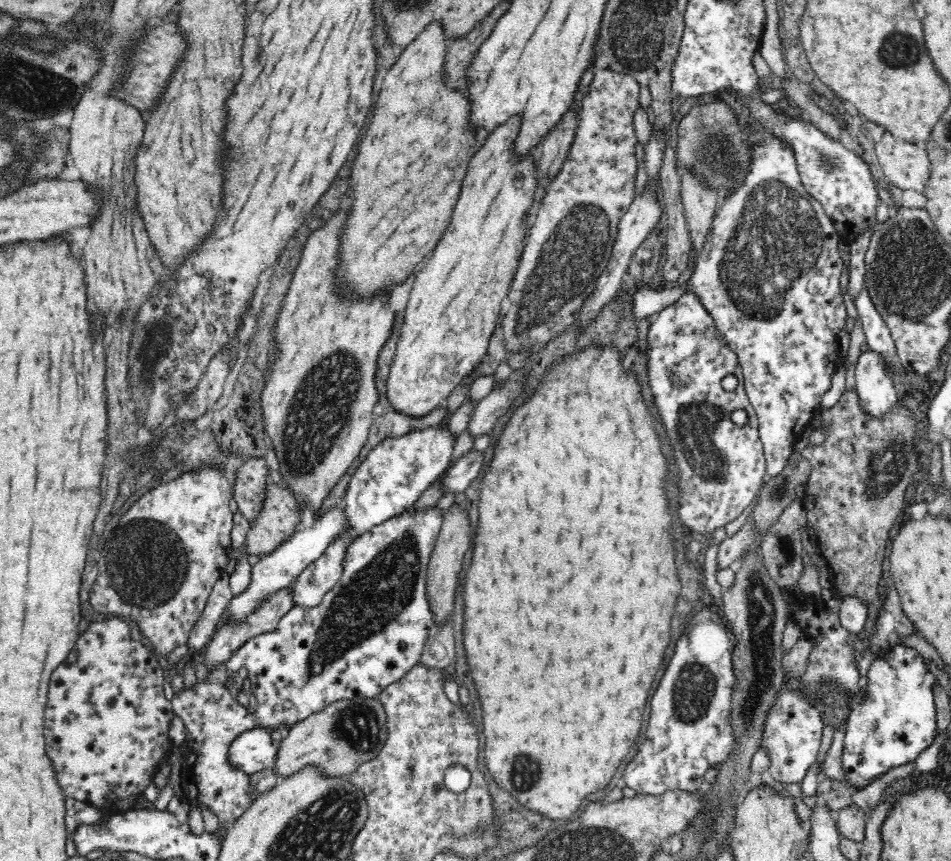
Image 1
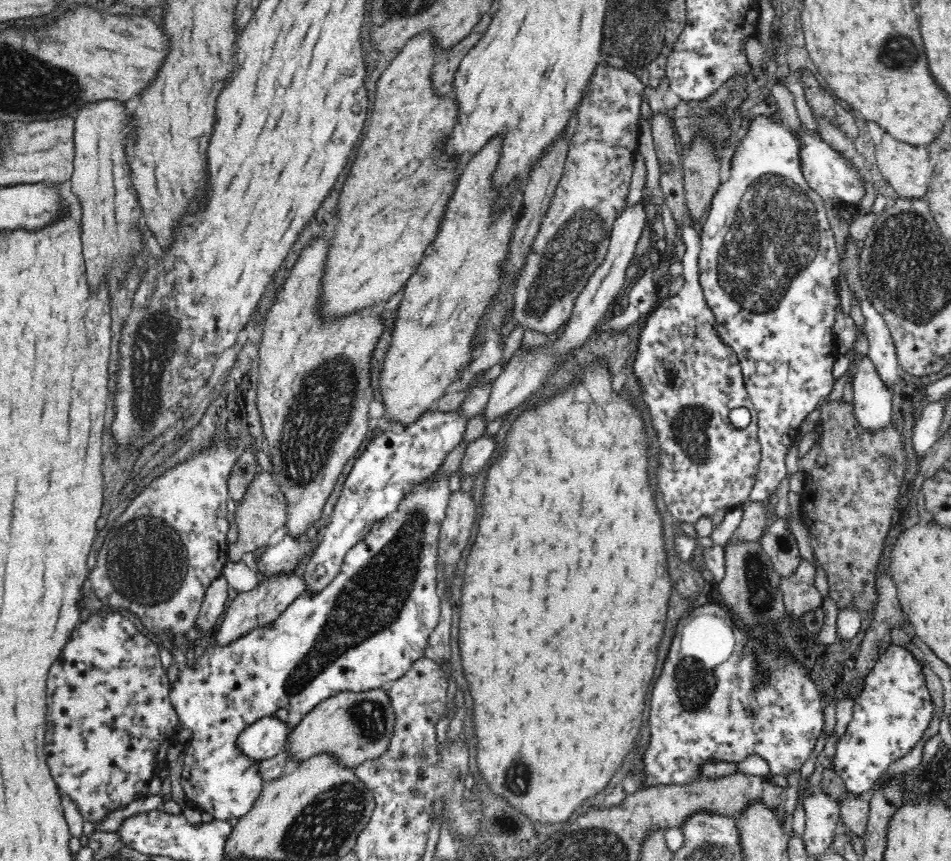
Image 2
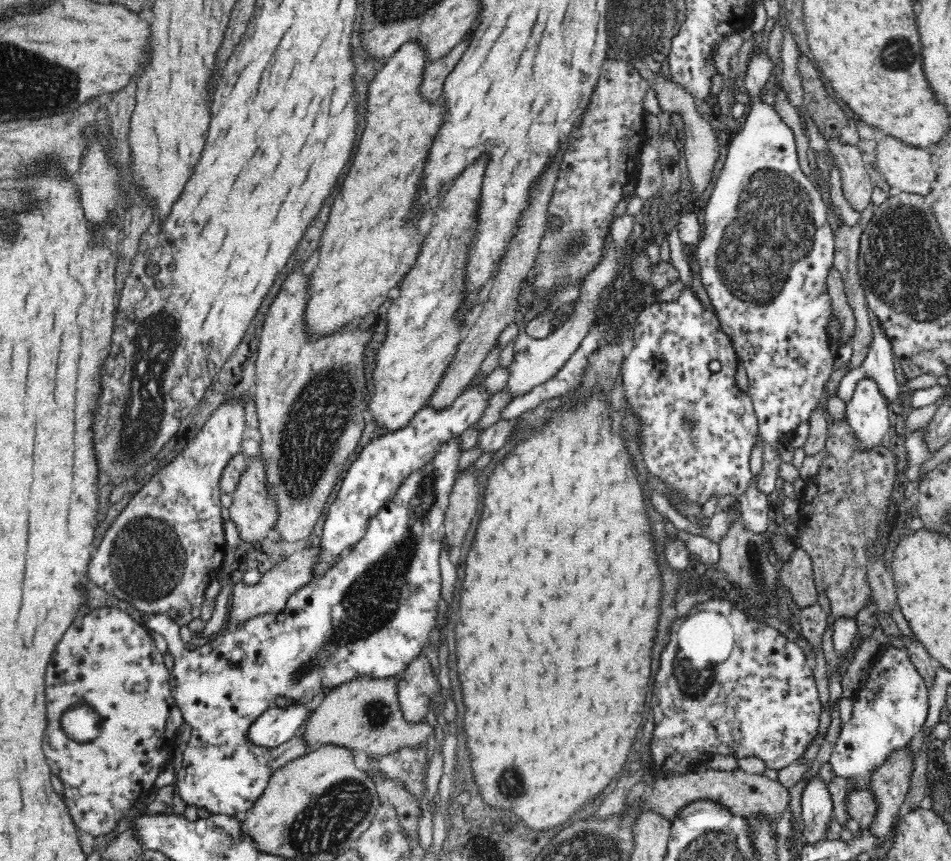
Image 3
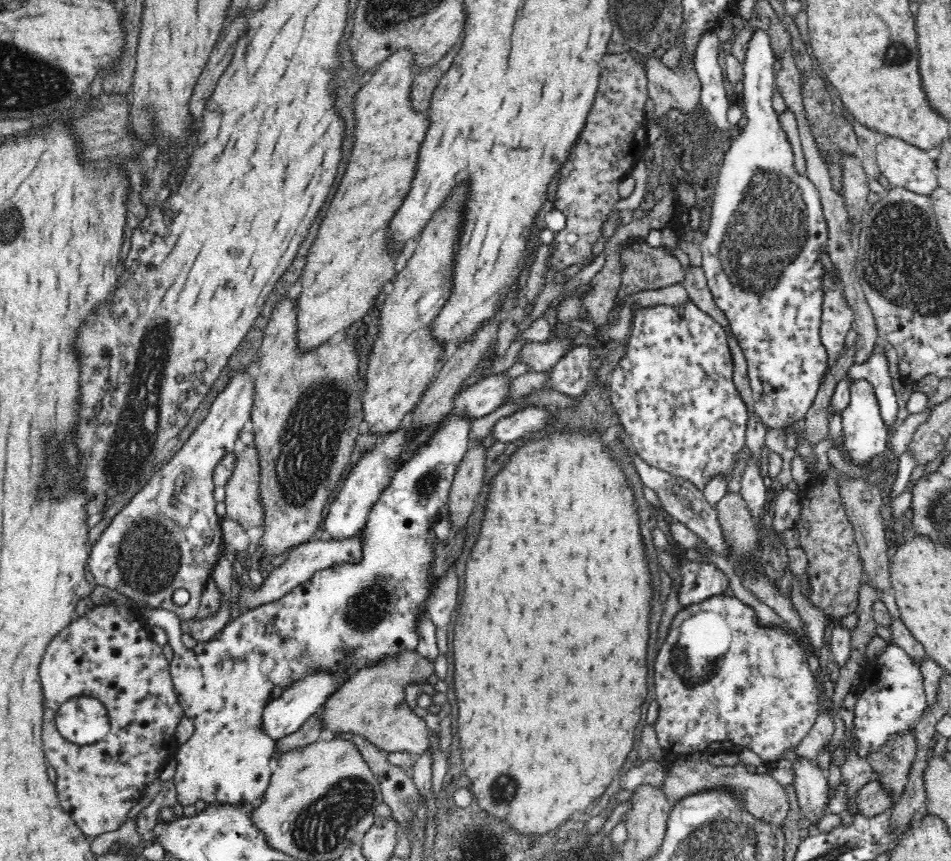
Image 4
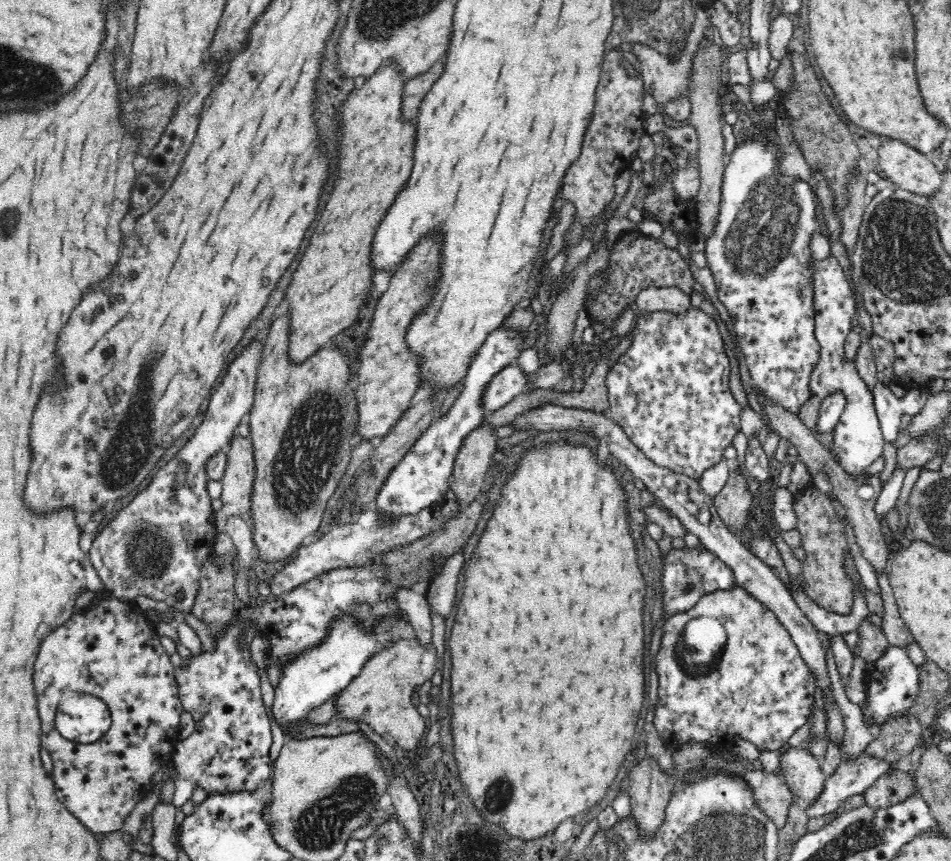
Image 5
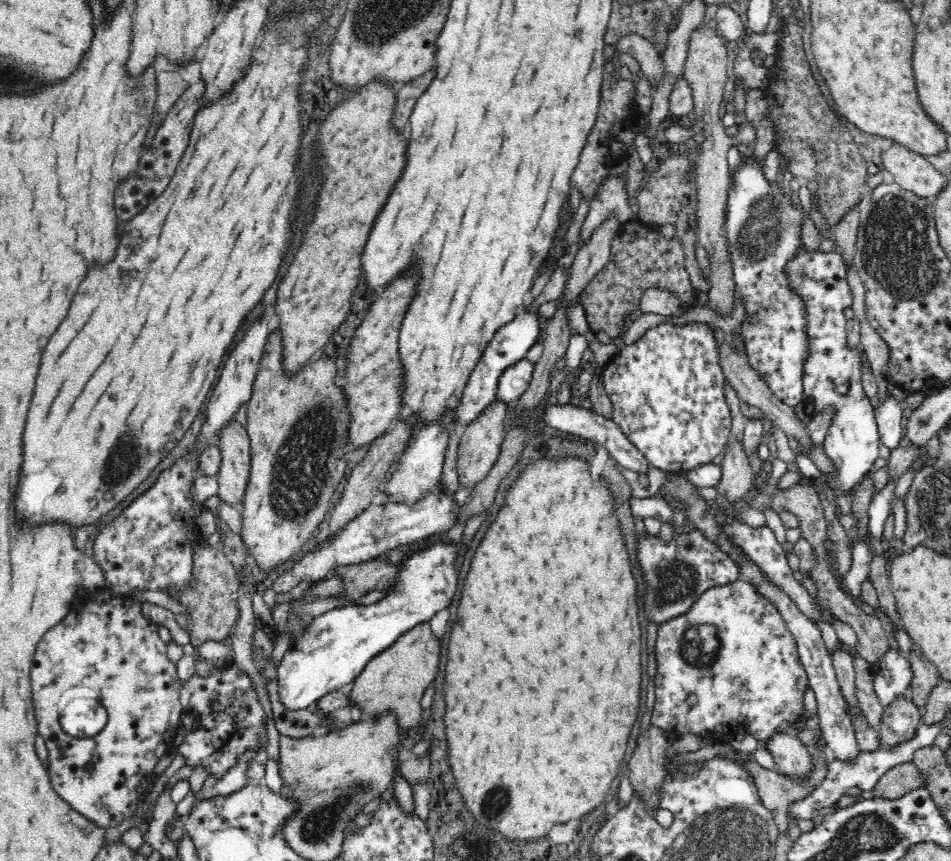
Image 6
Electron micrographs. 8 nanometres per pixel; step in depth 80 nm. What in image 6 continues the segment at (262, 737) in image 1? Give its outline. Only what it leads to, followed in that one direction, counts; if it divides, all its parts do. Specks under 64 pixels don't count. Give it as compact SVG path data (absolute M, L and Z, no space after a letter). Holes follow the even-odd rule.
M448 541L447 543L436 543L429 549L418 551L410 555L403 564L396 582L388 588L383 600L368 606L356 605L337 608L314 617L307 631L290 644L277 668L280 703L288 711L311 710L318 700L322 700L326 695L353 683L355 678L362 673L366 664L374 656L378 656L391 644L394 644L399 636L417 624L429 621L438 610L448 608L456 590L456 580L458 580L458 569L454 565L454 554L458 548L460 548L460 543Z

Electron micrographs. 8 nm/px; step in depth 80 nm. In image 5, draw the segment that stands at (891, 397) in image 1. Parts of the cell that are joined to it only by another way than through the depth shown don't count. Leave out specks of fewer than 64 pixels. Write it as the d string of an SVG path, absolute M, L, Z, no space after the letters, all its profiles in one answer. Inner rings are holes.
M834 256L826 260L814 261L814 310L816 339L820 344L821 355L818 366L810 379L810 388L814 395L825 398L828 394L841 388L845 392L847 403L834 430L834 445L830 450L836 452L839 464L852 477L863 475L864 470L877 458L883 456L886 441L875 409L873 391L856 370L854 361L843 362L843 350L846 338L854 328L856 303L852 289L842 266Z

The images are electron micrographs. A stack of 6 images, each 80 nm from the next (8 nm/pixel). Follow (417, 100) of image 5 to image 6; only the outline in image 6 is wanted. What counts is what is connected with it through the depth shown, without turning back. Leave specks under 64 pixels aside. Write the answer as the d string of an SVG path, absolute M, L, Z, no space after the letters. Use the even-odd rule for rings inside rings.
M435 67L426 71L422 76L398 86L394 116L391 122L397 130L407 130L410 122L410 112L413 111L418 97L430 86L435 77Z

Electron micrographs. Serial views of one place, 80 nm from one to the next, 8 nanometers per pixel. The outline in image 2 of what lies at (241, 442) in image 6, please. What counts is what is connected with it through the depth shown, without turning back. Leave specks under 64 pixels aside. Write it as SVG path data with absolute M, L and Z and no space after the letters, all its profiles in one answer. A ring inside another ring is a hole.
M262 471L247 488L242 502L236 506L235 523L239 528L238 540L230 544L227 557L232 562L238 562L246 552L255 552L258 548L268 548L270 538L276 530L284 528L287 523L287 500L277 485L275 478Z

